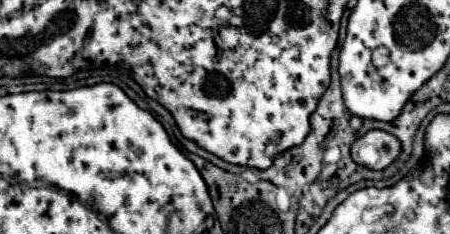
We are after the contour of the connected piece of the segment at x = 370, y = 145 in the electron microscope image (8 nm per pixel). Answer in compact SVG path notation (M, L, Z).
M369 130L351 144L351 158L371 170L387 168L401 152L401 142L385 130Z

